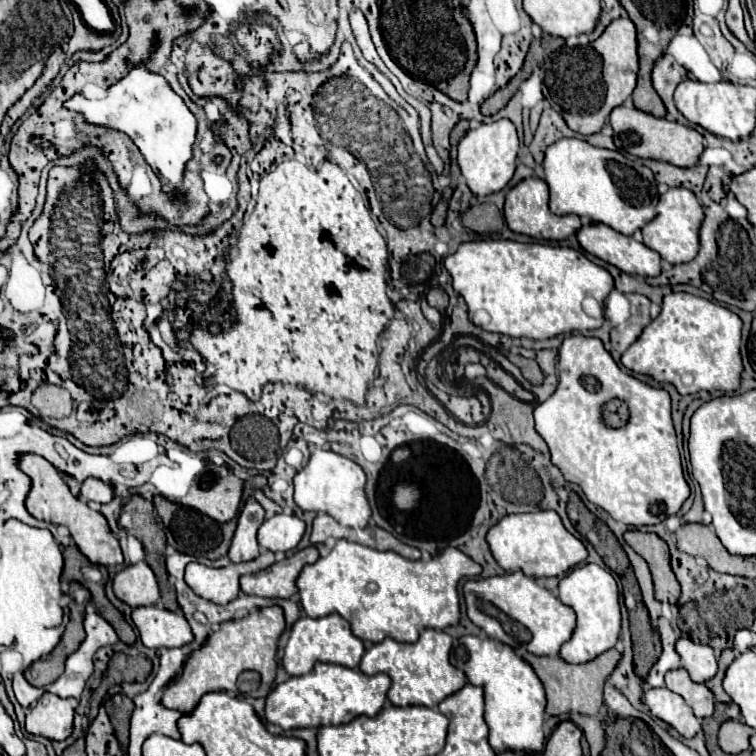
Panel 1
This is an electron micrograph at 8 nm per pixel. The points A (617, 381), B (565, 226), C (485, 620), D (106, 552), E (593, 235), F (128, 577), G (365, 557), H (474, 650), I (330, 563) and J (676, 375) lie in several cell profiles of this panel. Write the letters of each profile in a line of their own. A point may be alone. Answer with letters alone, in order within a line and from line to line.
A
B
C
D
E
F
G I
H
J

